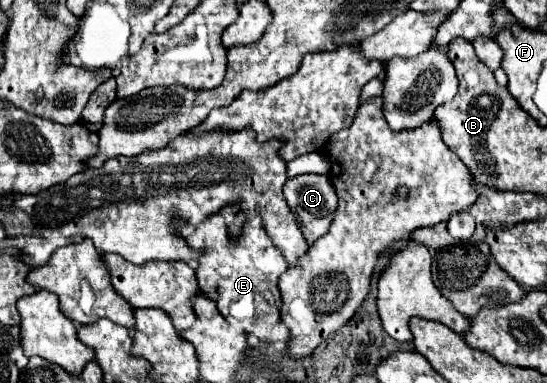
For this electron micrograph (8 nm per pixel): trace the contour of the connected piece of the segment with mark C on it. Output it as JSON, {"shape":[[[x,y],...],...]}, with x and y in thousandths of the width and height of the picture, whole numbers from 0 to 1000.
{"shape":[[[554,454],[554,460],[539,460],[532,470],[521,475],[517,486],[517,507],[525,517],[525,533],[532,543],[532,554],[539,559],[558,627],[565,637],[572,637],[580,621],[594,616],[601,601],[601,585],[609,574],[609,554],[616,548],[616,507],[609,496],[609,480],[601,475],[598,460],[583,460],[583,454]]]}

